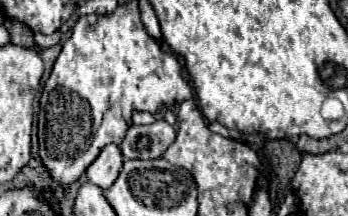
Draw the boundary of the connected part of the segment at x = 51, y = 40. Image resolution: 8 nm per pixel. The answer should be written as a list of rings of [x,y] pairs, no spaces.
[[[57,30],[51,35],[45,35],[40,32],[34,34],[34,41],[41,49],[47,49],[55,44],[57,44],[61,37],[62,32]]]

